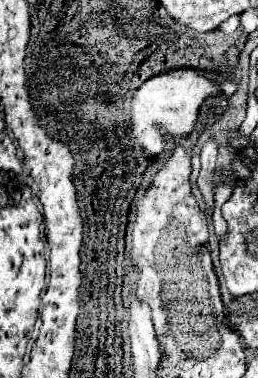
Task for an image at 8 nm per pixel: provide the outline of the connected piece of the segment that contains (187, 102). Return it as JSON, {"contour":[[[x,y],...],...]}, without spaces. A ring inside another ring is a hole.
{"contour":[[[194,68],[176,70],[170,74],[156,74],[150,80],[146,80],[132,98],[134,104],[132,104],[130,130],[148,154],[160,154],[166,146],[164,136],[166,134],[172,134],[172,136],[190,134],[198,120],[198,110],[204,104],[204,100],[208,96],[218,96],[218,94],[220,94],[218,88]],[[176,118],[180,122],[176,122]]]}

